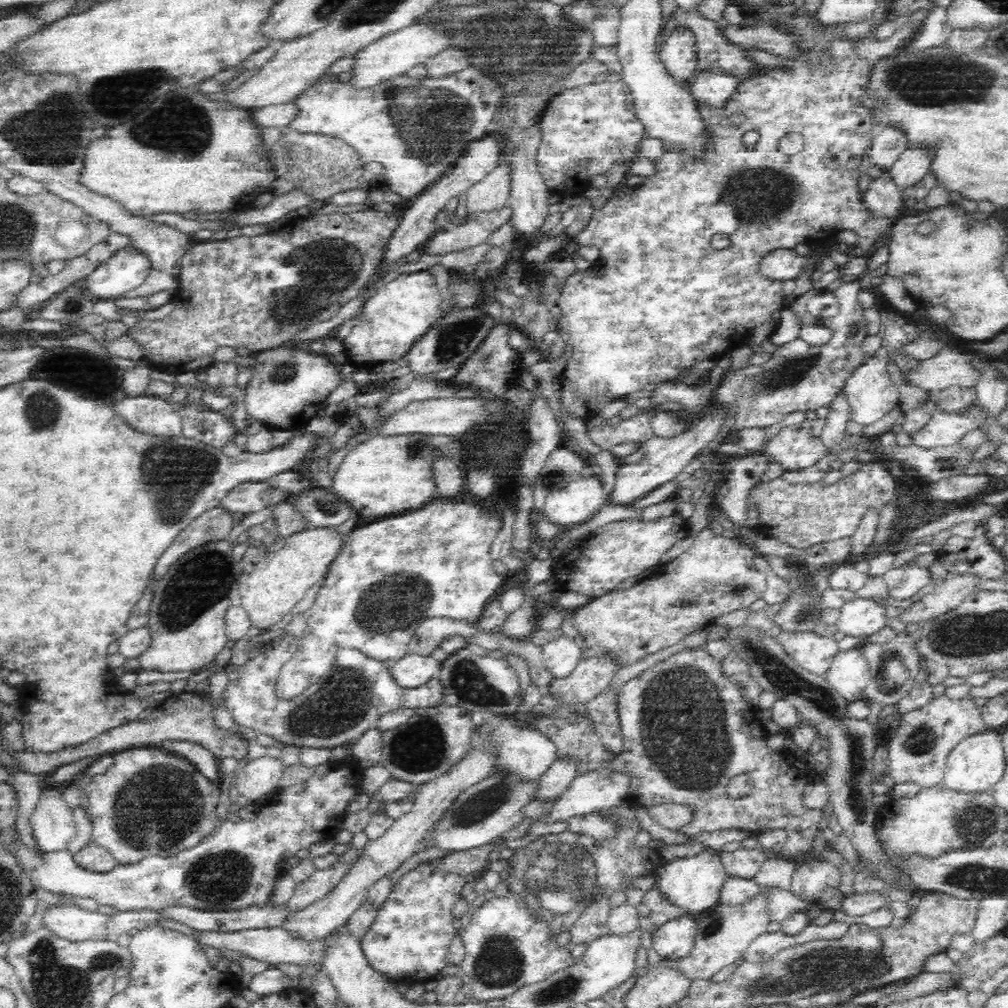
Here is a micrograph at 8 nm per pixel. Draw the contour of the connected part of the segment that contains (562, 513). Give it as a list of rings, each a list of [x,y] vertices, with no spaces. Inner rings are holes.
[[[587,474],[562,490],[550,492],[540,508],[545,520],[554,525],[577,526],[592,519],[606,502],[601,483],[597,477]]]

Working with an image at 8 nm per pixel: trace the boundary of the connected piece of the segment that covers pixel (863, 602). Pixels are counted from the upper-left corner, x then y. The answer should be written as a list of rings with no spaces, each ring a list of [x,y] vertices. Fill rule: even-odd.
[[[853,597],[842,606],[836,620],[836,632],[852,637],[867,637],[887,626],[885,606],[869,598]]]

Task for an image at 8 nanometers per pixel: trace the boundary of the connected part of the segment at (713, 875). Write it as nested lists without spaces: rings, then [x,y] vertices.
[[[705,847],[696,854],[674,858],[670,862],[664,861],[652,871],[652,875],[655,878],[656,888],[668,901],[683,906],[683,908],[689,908],[693,911],[693,916],[698,917],[717,902],[720,888],[728,873],[719,855],[719,850]]]

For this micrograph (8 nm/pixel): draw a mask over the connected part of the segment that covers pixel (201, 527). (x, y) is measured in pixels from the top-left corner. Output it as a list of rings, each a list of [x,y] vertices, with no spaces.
[[[217,507],[208,512],[204,512],[195,520],[192,520],[182,532],[172,540],[170,548],[158,558],[154,570],[152,570],[152,580],[160,582],[162,576],[166,574],[166,568],[179,558],[184,552],[190,551],[190,548],[196,547],[204,540],[214,540],[214,538],[227,537],[233,528],[231,513],[223,507]]]

